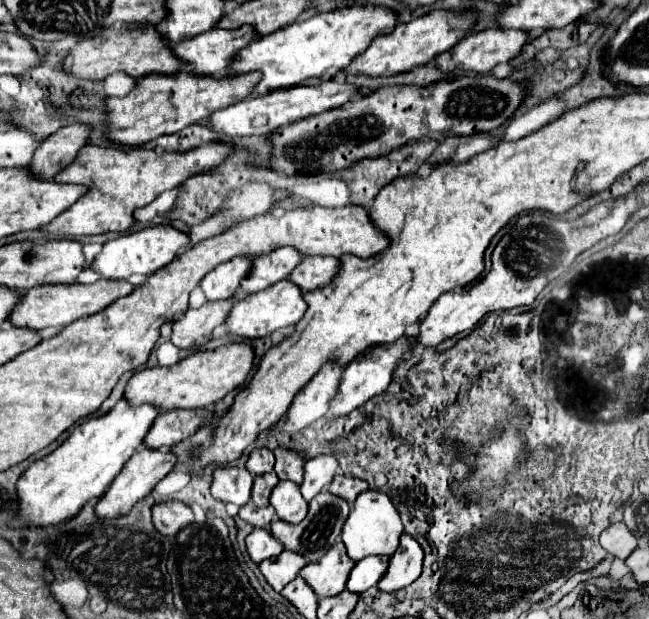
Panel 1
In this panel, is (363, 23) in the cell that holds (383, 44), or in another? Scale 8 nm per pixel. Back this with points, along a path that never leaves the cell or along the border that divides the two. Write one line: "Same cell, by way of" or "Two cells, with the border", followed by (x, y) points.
Two cells, with the border (342, 74), (343, 70), (351, 63), (351, 60), (361, 52), (366, 51), (368, 45), (378, 35), (392, 32), (398, 23)

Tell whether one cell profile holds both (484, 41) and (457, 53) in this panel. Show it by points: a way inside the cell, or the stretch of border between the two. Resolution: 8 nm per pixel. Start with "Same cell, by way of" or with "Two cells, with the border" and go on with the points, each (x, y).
Same cell, by way of (462, 49)

